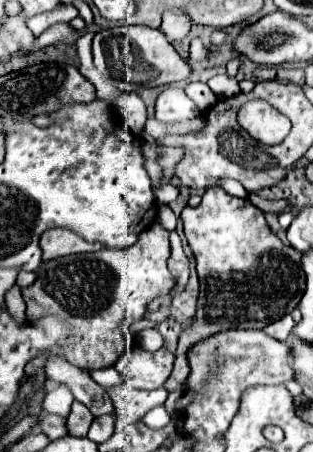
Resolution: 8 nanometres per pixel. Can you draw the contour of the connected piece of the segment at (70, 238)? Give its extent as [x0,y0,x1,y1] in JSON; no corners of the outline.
[40,227,102,261]

